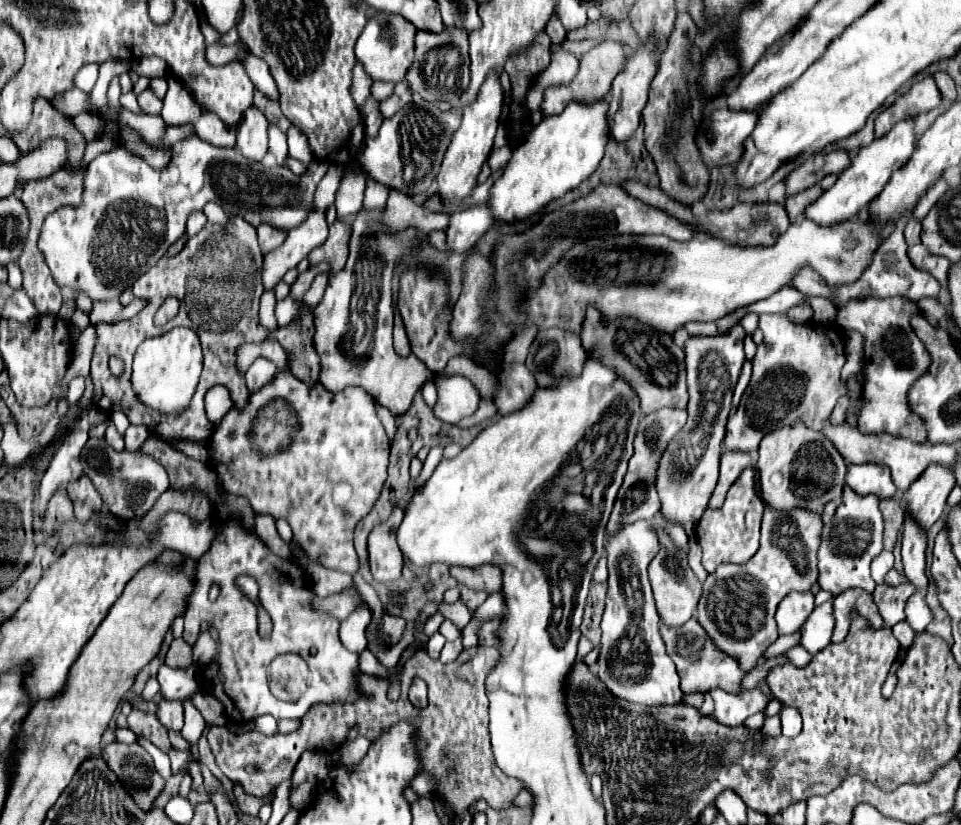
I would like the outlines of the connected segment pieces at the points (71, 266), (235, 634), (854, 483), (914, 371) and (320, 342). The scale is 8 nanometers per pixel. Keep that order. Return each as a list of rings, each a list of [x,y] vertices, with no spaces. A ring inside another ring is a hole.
[[[188,136],[186,140],[174,144],[172,162],[170,162],[164,170],[160,170],[160,172],[154,170],[152,166],[148,166],[148,162],[144,162],[142,158],[130,156],[130,152],[126,152],[124,148],[114,148],[114,150],[110,150],[110,152],[100,154],[98,158],[94,158],[94,160],[88,164],[88,170],[86,170],[86,176],[84,176],[82,202],[80,202],[78,206],[62,206],[62,208],[58,208],[56,212],[52,212],[52,214],[44,220],[44,226],[42,226],[42,232],[40,232],[40,240],[38,240],[38,248],[40,248],[40,252],[44,254],[46,264],[48,264],[48,268],[52,270],[52,276],[54,276],[54,280],[56,280],[56,284],[58,284],[60,288],[72,288],[74,292],[84,292],[84,294],[88,294],[92,300],[118,298],[124,288],[132,286],[132,282],[134,282],[138,276],[142,276],[142,272],[150,270],[150,266],[154,266],[154,264],[168,252],[168,248],[174,244],[174,240],[178,240],[178,238],[186,232],[186,220],[188,220],[190,212],[202,210],[204,204],[208,204],[208,202],[218,202],[218,204],[224,206],[226,210],[232,210],[232,208],[228,208],[228,206],[234,204],[236,210],[238,210],[238,214],[246,216],[246,222],[250,222],[252,226],[258,226],[258,224],[262,224],[262,222],[268,222],[268,224],[272,224],[272,226],[276,226],[276,228],[290,230],[290,228],[294,228],[296,224],[304,222],[304,218],[308,216],[308,212],[310,212],[310,208],[312,208],[314,192],[316,192],[316,176],[312,176],[312,168],[308,168],[308,176],[302,176],[302,178],[300,178],[300,176],[292,174],[288,168],[284,170],[284,168],[280,168],[280,166],[270,168],[270,170],[266,170],[262,164],[256,164],[256,162],[250,166],[250,162],[248,162],[242,154],[238,154],[234,148],[216,148],[216,146],[212,146],[212,144],[204,142],[204,140],[200,140],[198,136]]]
[[[228,520],[220,534],[214,538],[210,550],[198,560],[198,588],[192,594],[188,612],[184,616],[184,634],[182,638],[194,646],[200,632],[202,620],[216,622],[218,632],[218,676],[224,684],[224,694],[228,702],[226,716],[234,722],[250,722],[264,714],[280,718],[302,718],[308,708],[316,702],[344,702],[356,700],[360,696],[354,672],[358,670],[358,654],[348,652],[338,640],[340,622],[320,612],[312,606],[312,590],[308,588],[308,576],[294,560],[284,560],[270,552],[270,548],[238,520]],[[248,574],[258,582],[258,604],[244,596],[238,588],[236,578]],[[212,584],[220,586],[220,596],[216,602],[208,600]],[[258,608],[264,608],[272,618],[272,632],[268,638],[258,634]],[[296,652],[300,654],[310,668],[308,690],[296,702],[282,702],[272,696],[268,690],[268,666],[280,656]]]
[[[850,464],[846,472],[846,486],[854,488],[854,492],[860,496],[874,494],[878,498],[892,498],[896,494],[896,486],[890,478],[890,470],[882,464]]]
[[[866,298],[852,300],[836,314],[836,322],[844,330],[858,330],[864,336],[863,373],[866,374],[864,408],[860,411],[858,428],[866,434],[892,434],[926,442],[926,428],[922,420],[910,412],[906,402],[908,388],[926,372],[930,356],[924,344],[914,336],[908,320],[918,314],[912,300],[896,298]]]
[[[360,210],[352,224],[350,256],[338,274],[328,276],[328,286],[320,304],[312,310],[314,348],[320,356],[320,384],[328,392],[360,386],[378,406],[402,416],[414,394],[434,376],[414,354],[400,358],[392,348],[392,274],[402,256],[416,252],[420,238],[416,228],[390,238],[382,226],[384,212]]]

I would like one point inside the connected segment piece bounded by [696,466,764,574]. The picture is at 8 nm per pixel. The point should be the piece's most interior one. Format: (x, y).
(730, 534)

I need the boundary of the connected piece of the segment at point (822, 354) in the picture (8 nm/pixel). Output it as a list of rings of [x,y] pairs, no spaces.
[[[762,314],[758,320],[758,326],[764,334],[764,342],[758,346],[758,352],[752,360],[752,380],[742,396],[742,402],[734,416],[728,418],[726,426],[726,436],[724,436],[724,446],[726,450],[740,450],[740,452],[756,452],[760,446],[760,440],[782,426],[794,426],[796,420],[802,420],[806,426],[814,430],[822,430],[832,414],[834,404],[838,402],[840,396],[848,394],[846,382],[842,380],[840,372],[846,364],[846,354],[844,354],[844,344],[842,338],[826,330],[824,326],[816,322],[808,324],[794,324],[786,314]]]

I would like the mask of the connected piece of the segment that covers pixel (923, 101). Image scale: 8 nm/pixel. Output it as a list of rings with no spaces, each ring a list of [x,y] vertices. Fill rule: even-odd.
[[[932,76],[914,82],[912,88],[900,96],[890,108],[886,108],[884,112],[880,112],[874,120],[874,134],[876,138],[884,136],[896,122],[910,118],[914,114],[922,114],[928,112],[932,108],[940,106],[940,92],[936,88],[936,82]]]

